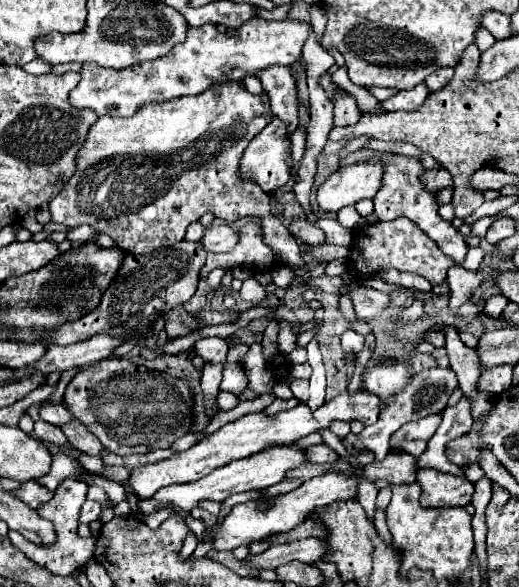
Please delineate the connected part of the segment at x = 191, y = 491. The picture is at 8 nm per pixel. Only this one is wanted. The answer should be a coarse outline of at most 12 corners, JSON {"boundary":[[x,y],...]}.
{"boundary":[[271,447],[211,475],[165,487],[139,501],[141,513],[161,503],[185,511],[199,501],[281,483],[307,463],[305,449]]}

